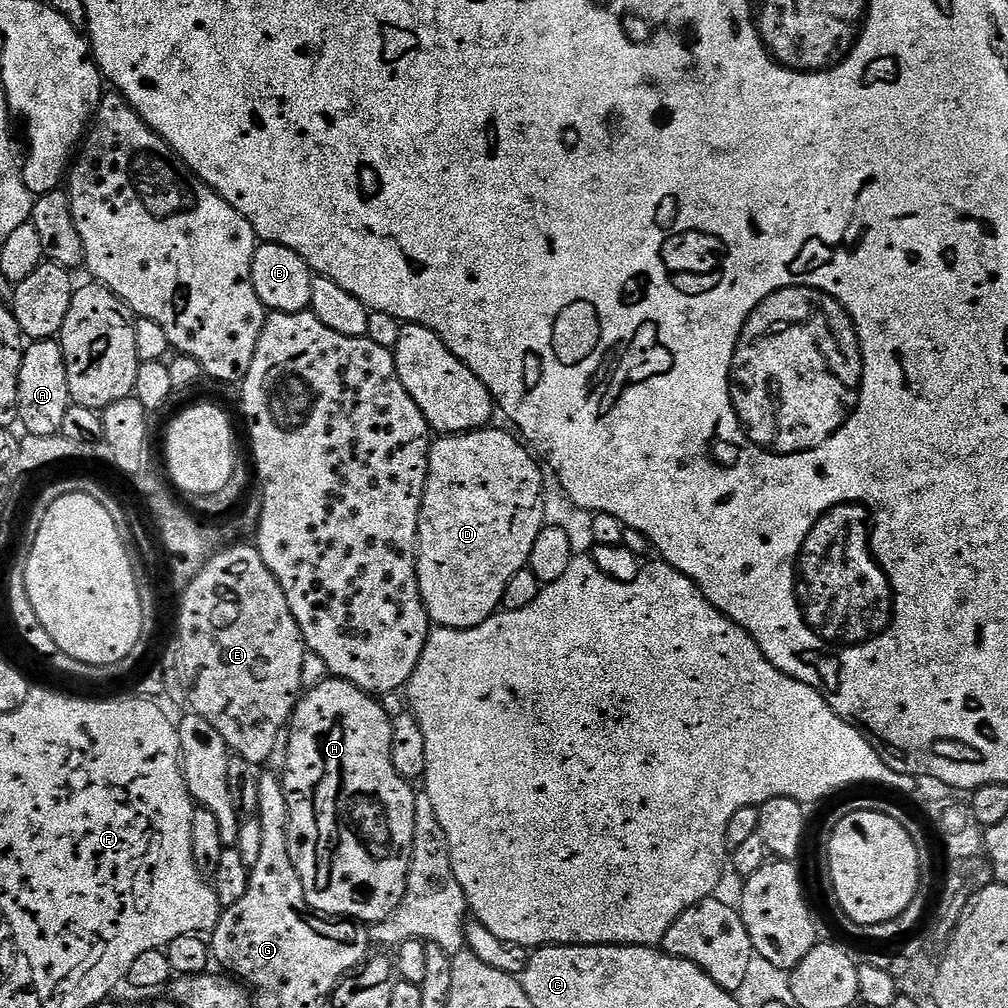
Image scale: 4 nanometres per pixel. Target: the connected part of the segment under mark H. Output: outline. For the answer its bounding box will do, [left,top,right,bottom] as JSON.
[282,678,417,926]

